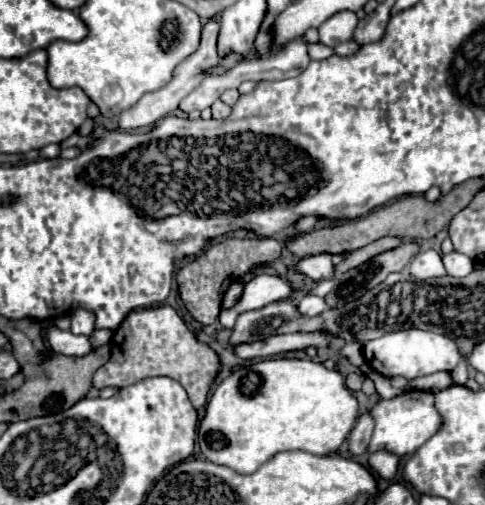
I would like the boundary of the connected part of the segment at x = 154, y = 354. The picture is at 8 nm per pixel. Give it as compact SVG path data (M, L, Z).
M172 306L132 310L124 318L124 322L114 330L110 344L112 344L110 360L94 372L92 378L94 388L98 390L106 386L122 388L126 384L134 384L150 376L170 376L186 388L194 408L202 408L206 404L210 386L220 370L220 358L208 344L200 342L186 328L186 324Z

